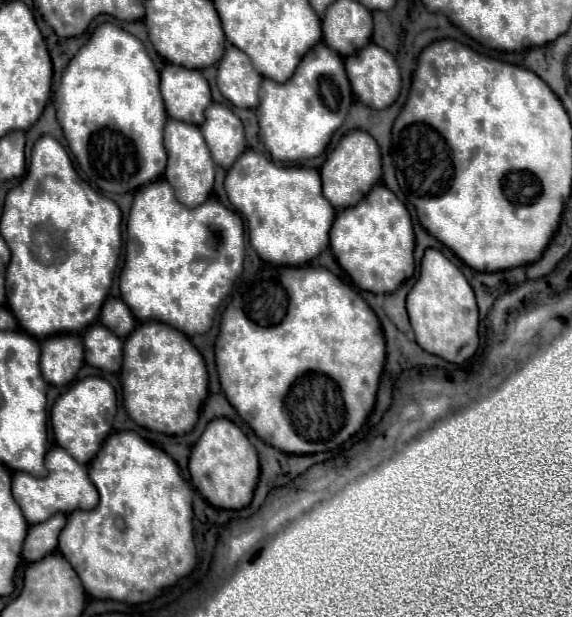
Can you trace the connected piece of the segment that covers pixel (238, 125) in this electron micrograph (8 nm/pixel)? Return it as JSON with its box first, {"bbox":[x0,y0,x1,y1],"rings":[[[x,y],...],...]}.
{"bbox":[200,103,246,169],"rings":[[[212,103],[206,109],[206,121],[200,125],[200,131],[214,163],[224,169],[230,169],[234,161],[246,151],[242,121],[220,103]]]}

